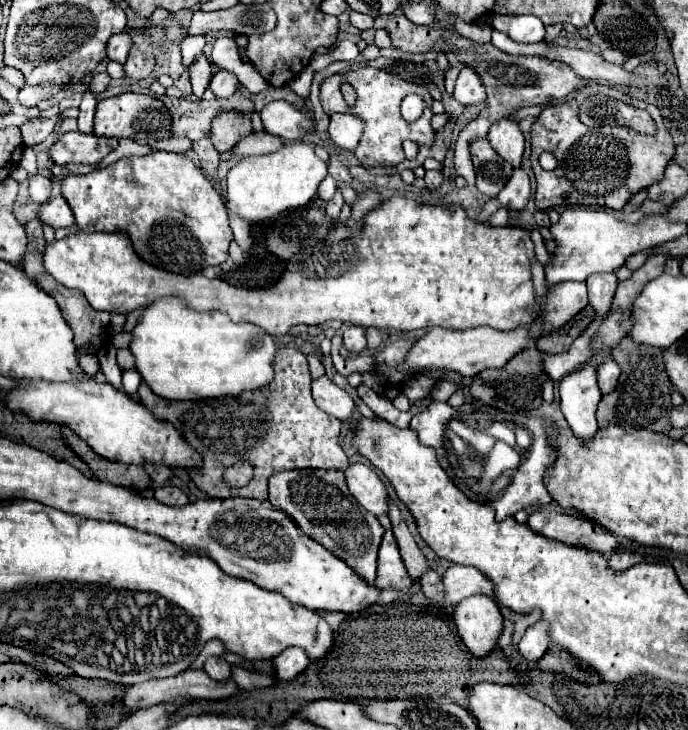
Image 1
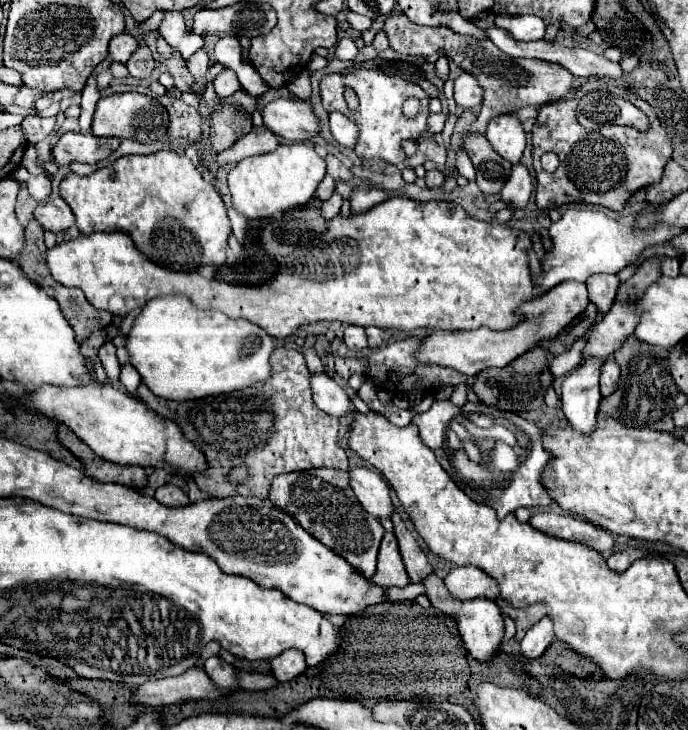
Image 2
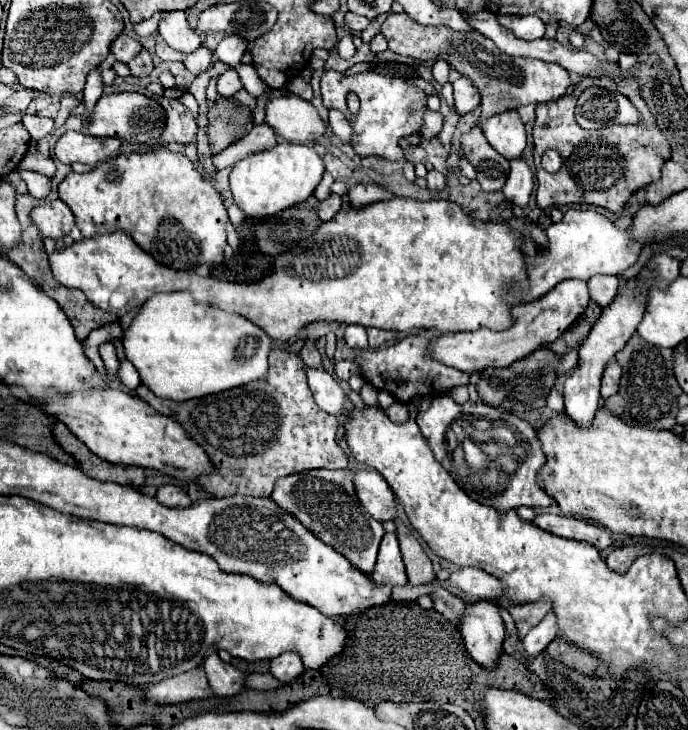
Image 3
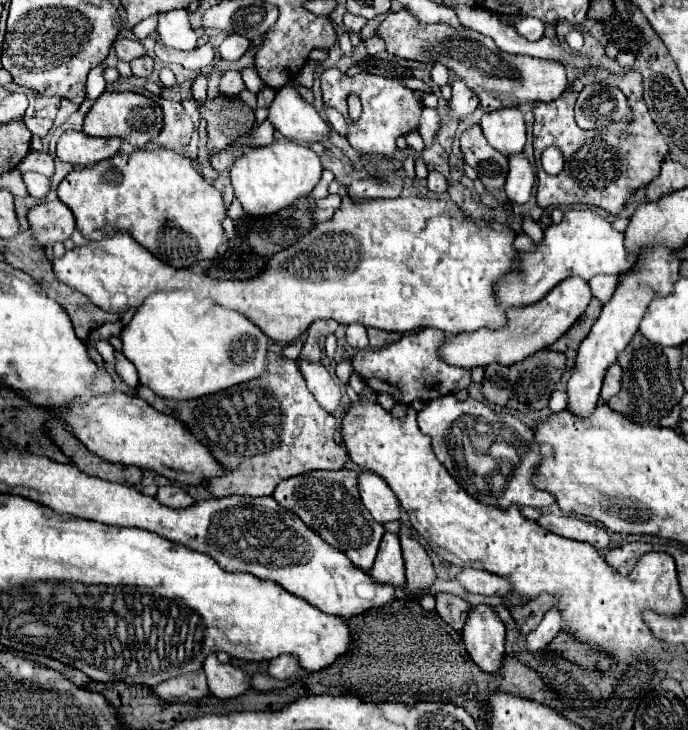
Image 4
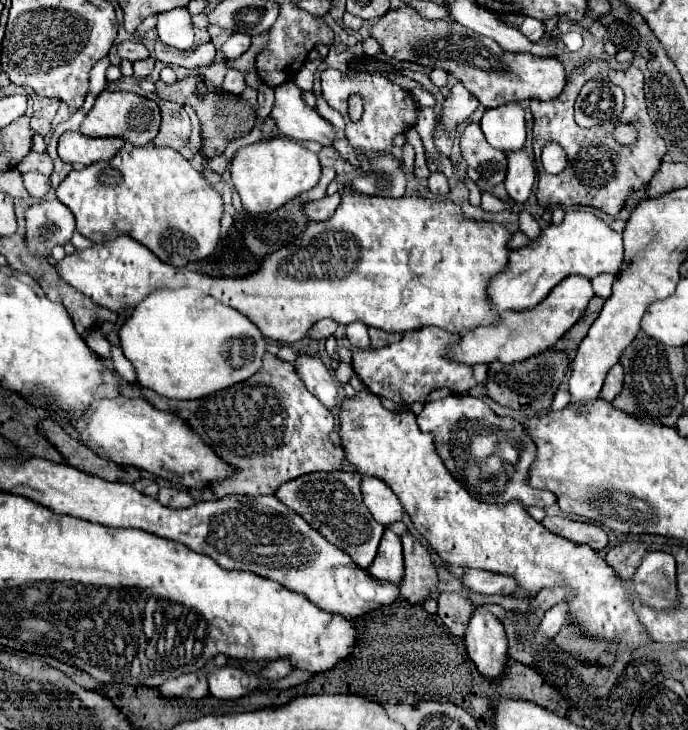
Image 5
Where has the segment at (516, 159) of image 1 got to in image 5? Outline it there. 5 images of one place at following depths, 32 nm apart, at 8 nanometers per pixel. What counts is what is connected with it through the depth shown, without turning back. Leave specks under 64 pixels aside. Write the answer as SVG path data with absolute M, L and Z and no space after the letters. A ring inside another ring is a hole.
M508 102L496 108L488 108L480 120L482 132L490 146L512 152L514 148L522 148L526 140L524 126L524 108L520 102Z

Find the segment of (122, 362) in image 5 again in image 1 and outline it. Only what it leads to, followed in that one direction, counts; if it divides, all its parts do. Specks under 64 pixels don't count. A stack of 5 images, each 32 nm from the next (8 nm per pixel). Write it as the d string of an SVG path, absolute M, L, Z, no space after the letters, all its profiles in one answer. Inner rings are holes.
M122 370L122 386L130 396L136 396L136 390L140 386L140 374L136 370Z

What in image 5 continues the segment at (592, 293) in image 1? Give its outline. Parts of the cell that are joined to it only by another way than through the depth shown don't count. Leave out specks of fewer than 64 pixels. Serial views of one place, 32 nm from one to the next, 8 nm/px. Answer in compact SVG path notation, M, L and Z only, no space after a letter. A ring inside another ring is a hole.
M600 274L596 278L592 278L592 286L594 286L594 292L596 296L600 298L610 298L610 292L612 292L612 282L614 282L614 274Z

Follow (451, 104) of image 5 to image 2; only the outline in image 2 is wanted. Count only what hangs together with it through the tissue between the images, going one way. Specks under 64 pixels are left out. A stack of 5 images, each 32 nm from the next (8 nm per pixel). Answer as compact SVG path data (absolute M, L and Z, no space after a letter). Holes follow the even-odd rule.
M462 72L456 78L454 100L456 100L458 108L462 108L462 110L470 110L482 102L482 92L480 92L480 86L476 84L474 76L468 76L466 72Z

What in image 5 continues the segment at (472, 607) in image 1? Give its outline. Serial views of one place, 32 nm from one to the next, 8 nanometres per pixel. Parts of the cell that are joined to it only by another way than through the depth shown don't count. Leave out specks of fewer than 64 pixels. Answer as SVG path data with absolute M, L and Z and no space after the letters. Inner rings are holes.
M478 606L466 628L464 644L478 672L488 680L504 676L508 662L508 638L504 626L494 614Z

